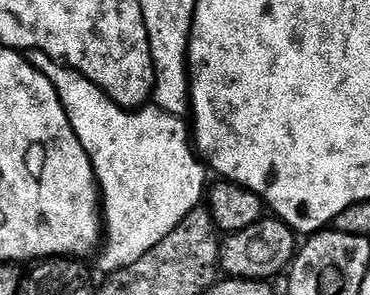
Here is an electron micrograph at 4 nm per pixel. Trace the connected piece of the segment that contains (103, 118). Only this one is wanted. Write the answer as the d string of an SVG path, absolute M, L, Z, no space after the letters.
M34 52L31 60L35 68L44 71L51 79L67 111L71 127L93 164L99 197L103 202L103 244L99 249L101 258L98 259L96 268L101 268L105 275L119 273L122 269L131 267L131 263L143 259L143 255L147 255L147 251L151 251L155 245L161 245L163 239L167 239L171 231L179 228L191 215L191 211L195 211L202 204L210 184L210 170L195 152L190 126L186 122L184 125L178 114L158 107L125 109L91 79L64 63L54 61L46 53Z

